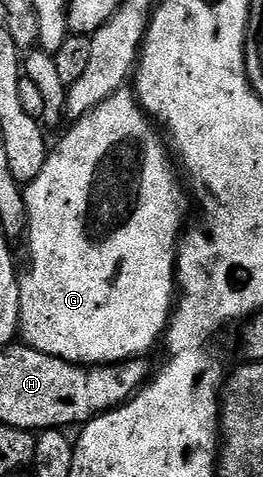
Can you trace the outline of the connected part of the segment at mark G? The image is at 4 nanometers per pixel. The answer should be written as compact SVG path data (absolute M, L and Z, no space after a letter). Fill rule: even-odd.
M130 88L118 90L111 98L101 102L95 110L77 119L71 126L74 127L55 146L53 143L52 149L46 155L44 168L40 168L40 176L36 176L36 180L28 183L24 190L26 199L24 242L30 245L30 267L24 270L18 283L20 288L18 328L21 341L25 345L48 356L56 356L65 362L74 362L77 366L113 366L116 362L137 359L145 355L142 353L152 349L157 342L159 345L160 339L165 335L166 328L170 324L172 307L176 302L176 251L180 235L188 222L187 191L184 186L182 191L182 186L178 183L179 171L168 149L167 139L163 137L159 127L140 105L139 99L134 99Z

